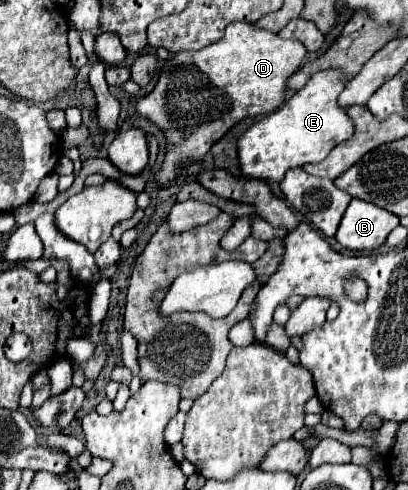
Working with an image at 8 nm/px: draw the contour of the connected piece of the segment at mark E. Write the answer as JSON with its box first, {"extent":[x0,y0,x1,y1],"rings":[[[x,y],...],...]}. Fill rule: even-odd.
{"extent":[239,70,355,182],"rings":[[[339,70],[317,72],[307,82],[307,86],[295,92],[295,96],[287,100],[277,112],[271,112],[259,122],[255,122],[239,138],[241,174],[247,178],[281,182],[287,170],[305,164],[317,164],[327,158],[327,154],[337,144],[349,140],[355,132],[355,126],[347,116],[347,108],[337,104],[337,98],[345,88],[347,80],[349,78]]]}

